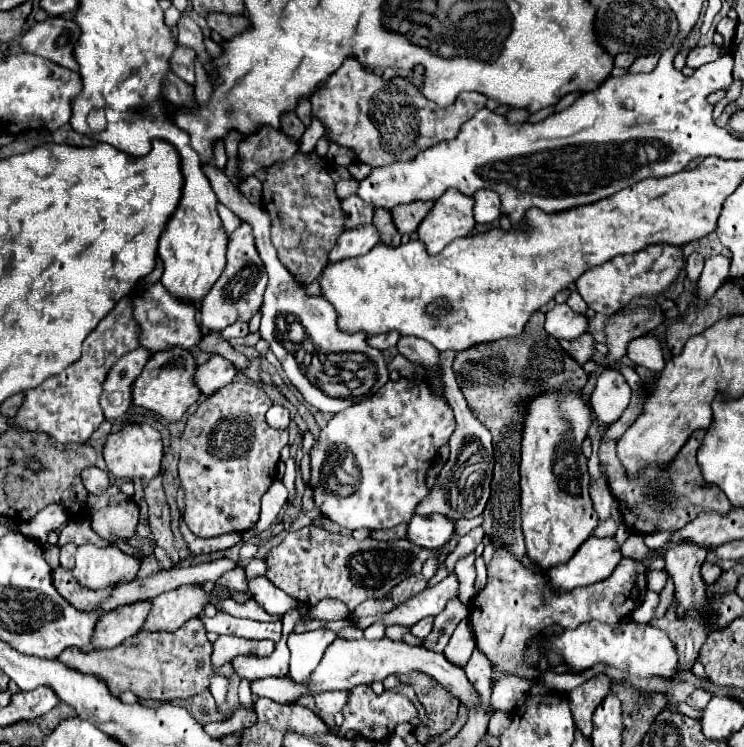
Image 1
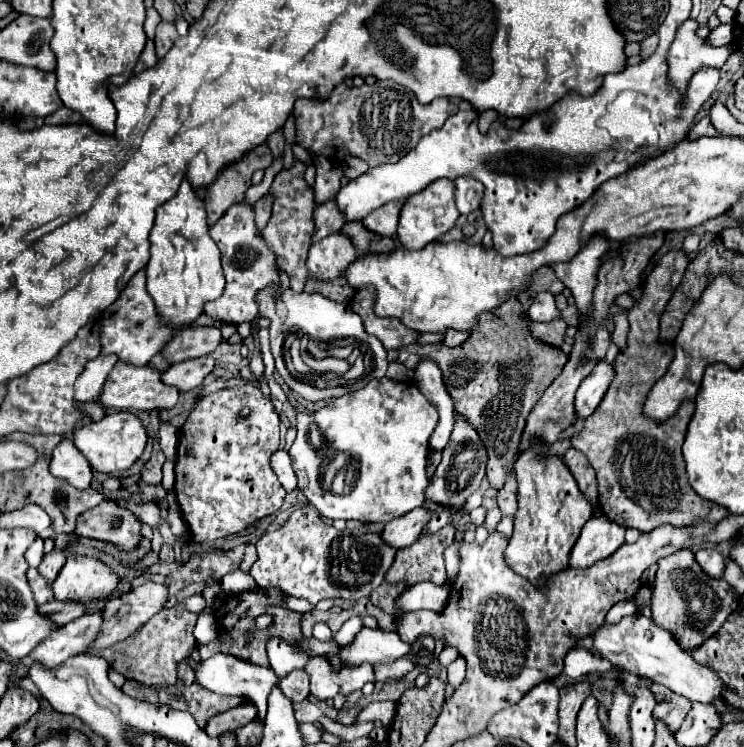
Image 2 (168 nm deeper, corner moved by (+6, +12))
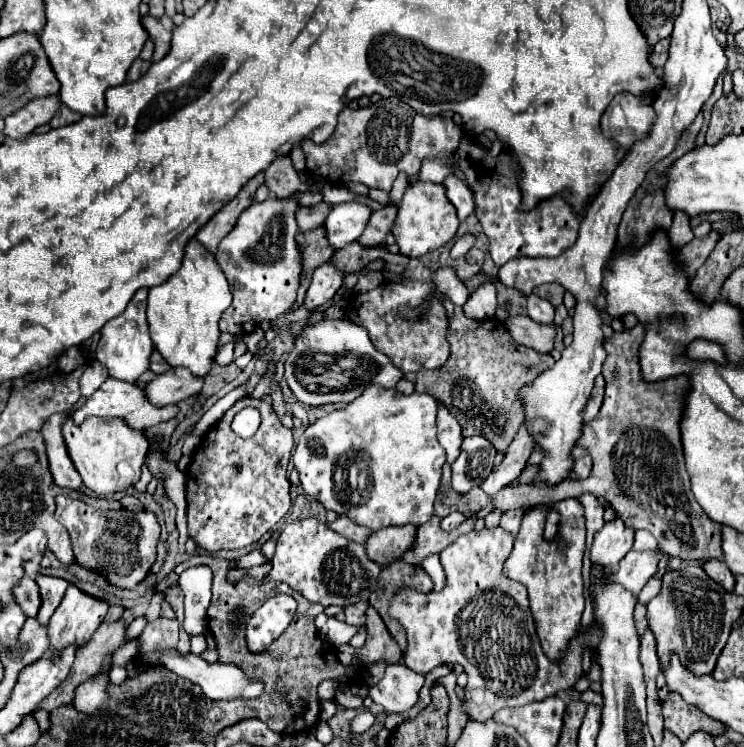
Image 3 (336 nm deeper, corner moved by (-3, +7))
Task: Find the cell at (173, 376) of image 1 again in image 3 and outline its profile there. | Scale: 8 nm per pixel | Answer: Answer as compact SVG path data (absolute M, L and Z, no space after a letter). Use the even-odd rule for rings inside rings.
M106 379L106 381L102 383L102 387L100 387L94 395L90 395L90 397L84 401L82 407L78 407L78 409L72 411L70 417L72 417L72 421L74 421L76 425L80 425L86 417L92 417L92 415L104 417L104 419L116 417L116 419L122 419L122 421L124 421L128 427L132 427L132 429L146 431L146 429L150 429L150 427L154 427L154 425L158 425L158 423L162 423L162 421L172 419L176 413L178 413L178 407L176 407L176 405L154 407L152 403L148 403L148 399L144 397L142 387L138 387L138 385L134 385L134 383L116 381L116 379Z

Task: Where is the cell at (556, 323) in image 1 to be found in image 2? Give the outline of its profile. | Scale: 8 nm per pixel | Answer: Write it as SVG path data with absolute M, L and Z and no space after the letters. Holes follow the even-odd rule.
M539 292L529 308L533 322L551 322L561 318L561 310L555 306L555 296L551 292Z

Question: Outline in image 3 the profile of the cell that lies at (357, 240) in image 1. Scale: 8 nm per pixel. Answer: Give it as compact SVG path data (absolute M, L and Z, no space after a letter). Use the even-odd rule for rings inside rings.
M332 263L318 267L312 273L312 283L306 291L304 307L308 311L312 311L312 309L318 309L318 307L330 303L334 299L336 291L342 287L342 281L344 281L344 273L340 273Z

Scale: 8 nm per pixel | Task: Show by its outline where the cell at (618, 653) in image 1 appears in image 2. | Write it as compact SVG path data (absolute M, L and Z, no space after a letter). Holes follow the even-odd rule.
M641 612L623 616L617 624L599 626L597 632L591 634L591 638L595 650L615 668L637 676L647 676L653 682L663 684L675 694L681 694L693 702L711 702L713 698L721 696L721 678L713 670L697 664L687 650L679 648L677 640L665 628L659 628L651 618L645 618Z

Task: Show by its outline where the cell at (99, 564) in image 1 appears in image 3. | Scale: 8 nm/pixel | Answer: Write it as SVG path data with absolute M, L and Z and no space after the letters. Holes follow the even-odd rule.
M70 585L48 623L48 653L58 657L60 649L66 649L68 645L76 645L78 649L86 645L106 617L108 607L108 603L94 599Z

